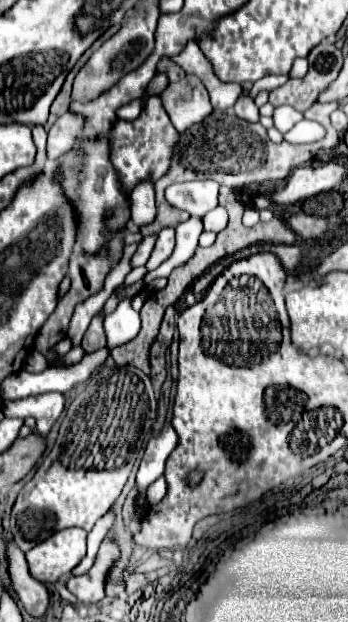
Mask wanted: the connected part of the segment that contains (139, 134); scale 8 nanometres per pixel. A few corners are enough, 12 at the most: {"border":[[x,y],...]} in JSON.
{"border":[[160,96],[118,120],[112,164],[122,188],[170,168],[178,132]]}

